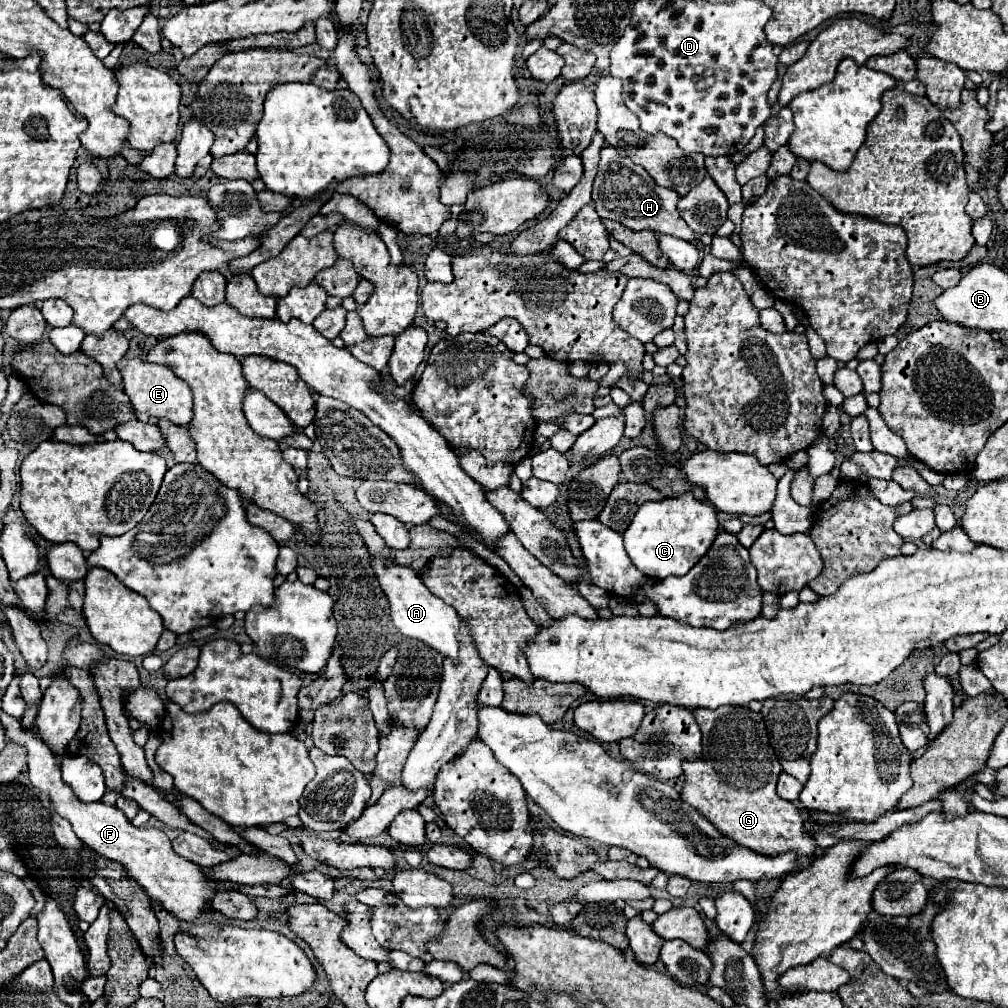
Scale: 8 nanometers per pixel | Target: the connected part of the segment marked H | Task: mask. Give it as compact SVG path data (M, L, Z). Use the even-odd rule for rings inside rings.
M612 145L602 149L598 175L594 179L594 189L592 189L594 209L602 219L618 221L632 231L652 229L660 235L680 237L700 247L698 235L692 233L692 229L686 225L686 221L680 217L676 209L678 199L680 199L678 193L656 185L656 181L652 181L652 177L640 165L634 165L628 157L620 157Z

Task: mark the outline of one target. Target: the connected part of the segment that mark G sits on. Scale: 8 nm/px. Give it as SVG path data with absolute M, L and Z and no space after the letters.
M748 707L696 709L696 721L704 735L704 751L698 763L684 763L682 801L708 817L720 833L732 837L746 849L756 849L774 857L776 853L794 851L798 855L796 871L808 869L816 859L816 841L804 829L800 809L776 795L776 781L782 767L770 747L768 733L760 713Z

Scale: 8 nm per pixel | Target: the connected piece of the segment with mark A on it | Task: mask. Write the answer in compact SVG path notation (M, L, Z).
M372 555L372 567L376 571L380 587L384 589L384 593L390 601L390 615L392 615L392 621L398 627L398 631L410 639L418 639L418 641L430 645L442 657L450 657L452 661L458 661L460 643L456 639L456 633L462 625L462 619L456 613L456 609L452 609L450 605L440 601L436 595L432 595L414 569L396 565L392 561L392 557L384 565L384 561L380 557Z

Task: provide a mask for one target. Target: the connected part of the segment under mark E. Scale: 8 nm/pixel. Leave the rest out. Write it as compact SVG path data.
M122 359L118 371L124 379L124 393L130 397L130 405L140 417L168 419L176 425L188 425L192 421L192 393L180 377L176 377L168 367L148 363L142 359Z

